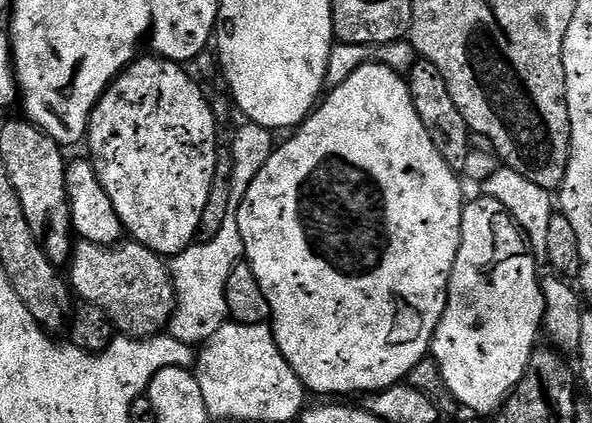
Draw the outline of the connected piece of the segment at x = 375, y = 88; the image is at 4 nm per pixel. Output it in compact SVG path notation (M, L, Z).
M372 60L366 66L357 68L357 72L353 72L345 84L334 87L330 93L312 110L302 126L290 135L292 138L284 146L283 143L276 145L265 168L257 172L253 184L249 184L245 192L245 200L237 208L239 227L246 265L253 268L253 276L257 276L261 292L265 292L265 300L269 300L269 325L275 334L277 348L281 348L281 356L285 356L293 372L297 372L304 391L366 396L400 385L407 379L409 372L413 372L413 368L417 368L417 364L428 357L435 329L445 312L449 276L453 272L457 248L461 244L464 183L460 175L449 164L445 164L445 160L441 160L441 152L433 148L433 140L429 140L429 132L425 132L421 116L417 116L413 108L406 77L400 71Z

